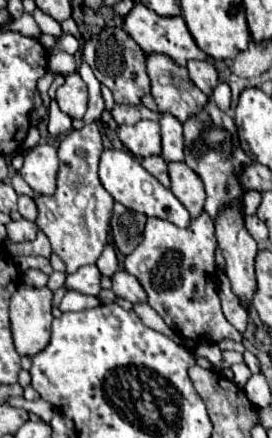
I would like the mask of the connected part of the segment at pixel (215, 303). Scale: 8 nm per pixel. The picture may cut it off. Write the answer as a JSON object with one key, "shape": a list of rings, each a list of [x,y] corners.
{"shape":[[[205,212],[197,220],[193,220],[193,226],[189,228],[177,228],[175,224],[163,218],[149,218],[141,244],[135,248],[133,254],[125,258],[125,270],[133,274],[145,288],[149,296],[147,300],[149,306],[165,320],[169,328],[173,328],[181,336],[191,338],[195,342],[205,342],[205,340],[221,342],[225,338],[241,342],[243,336],[225,320],[221,312],[221,300],[217,296],[217,280],[215,280],[215,250],[217,250],[217,240],[215,240],[213,220]]]}

